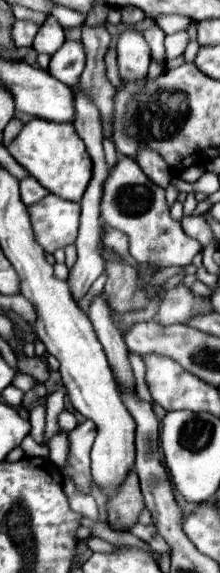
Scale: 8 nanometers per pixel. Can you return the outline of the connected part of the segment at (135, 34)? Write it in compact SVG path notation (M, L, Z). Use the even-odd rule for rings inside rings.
M124 30L118 38L120 78L142 80L150 66L150 46L138 30Z

